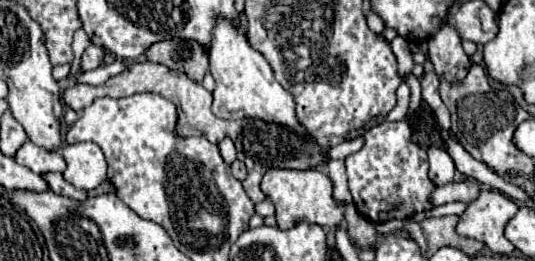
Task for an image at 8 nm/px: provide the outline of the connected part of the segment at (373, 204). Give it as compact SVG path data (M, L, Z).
M384 121L378 127L366 131L362 149L348 155L344 163L354 205L358 213L372 223L384 223L404 217L408 219L434 207L430 195L436 185L428 177L428 157L422 147L412 143L410 125L406 121Z

